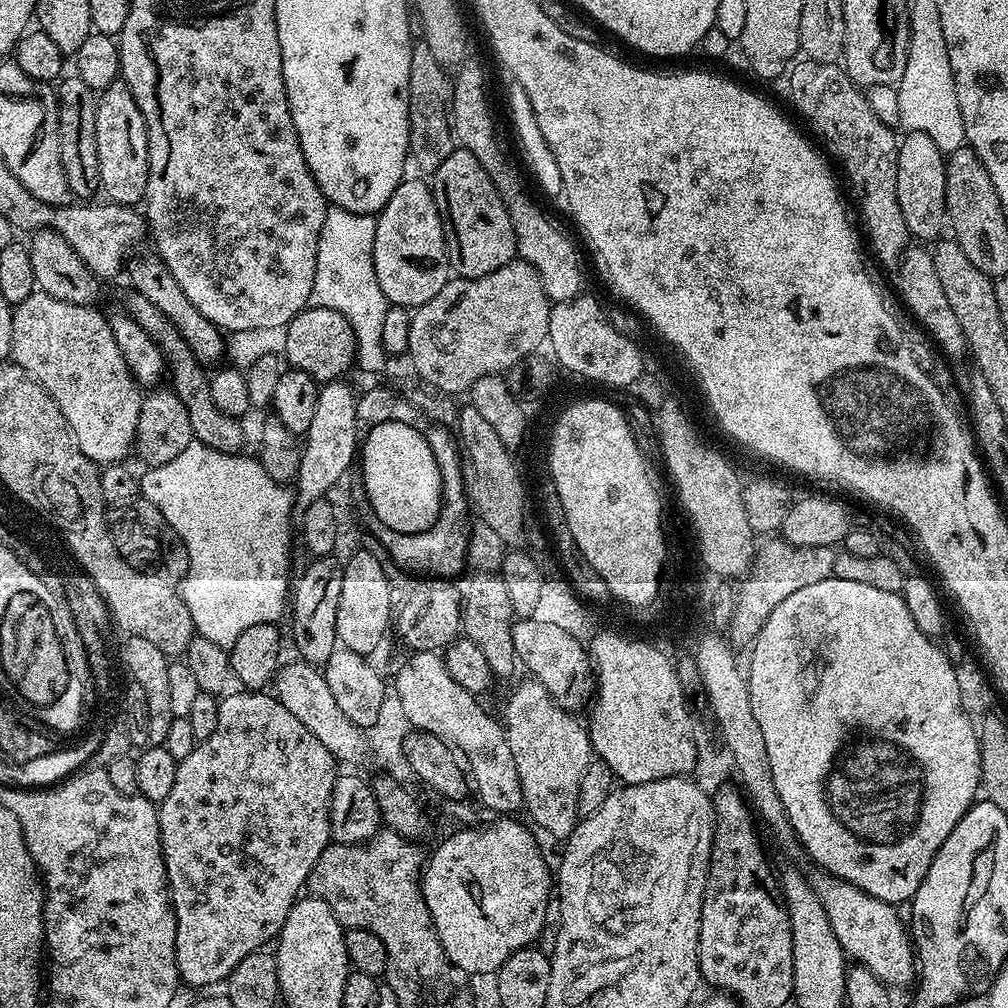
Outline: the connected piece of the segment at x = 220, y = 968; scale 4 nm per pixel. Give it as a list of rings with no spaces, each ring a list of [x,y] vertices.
[[[264,690],[237,691],[229,691],[220,700],[218,727],[214,729],[214,734],[199,741],[196,749],[177,763],[174,786],[169,796],[158,805],[160,841],[168,875],[168,892],[172,896],[172,909],[176,915],[176,965],[181,981],[193,990],[200,990],[207,984],[216,984],[219,980],[220,983],[227,981],[234,966],[238,966],[242,958],[246,958],[251,952],[261,951],[279,937],[286,922],[286,914],[290,914],[292,905],[296,903],[302,889],[308,883],[308,875],[310,870],[314,870],[314,862],[318,862],[322,850],[326,850],[326,846],[332,840],[330,798],[338,775],[336,757],[330,754],[330,750],[326,750],[326,746],[322,746],[322,742],[318,742],[318,738],[314,738],[314,734],[310,734],[310,730],[306,730],[306,726],[302,726],[302,722],[298,722],[298,718],[294,718],[294,714],[290,714],[290,710],[286,710],[286,706],[282,706],[282,702],[276,699],[275,695]]]

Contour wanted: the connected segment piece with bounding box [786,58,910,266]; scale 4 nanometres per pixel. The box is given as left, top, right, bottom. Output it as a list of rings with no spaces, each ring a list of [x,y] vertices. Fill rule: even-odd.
[[[804,58],[791,65],[787,80],[793,106],[808,119],[809,126],[824,139],[825,146],[840,159],[856,191],[856,200],[864,215],[864,228],[877,258],[884,264],[899,265],[909,247],[910,237],[906,218],[902,218],[902,210],[898,207],[897,133],[892,133],[884,125],[883,118],[872,109],[860,85],[848,77],[839,63],[823,64]]]

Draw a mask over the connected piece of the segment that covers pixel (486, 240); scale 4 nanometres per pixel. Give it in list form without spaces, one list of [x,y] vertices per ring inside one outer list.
[[[459,146],[453,147],[450,158],[446,158],[446,162],[442,162],[442,166],[438,166],[438,170],[431,173],[430,187],[444,223],[444,237],[448,247],[448,266],[457,277],[476,279],[517,259],[514,226],[510,222],[510,214],[506,210],[494,182],[490,182],[486,170],[482,170],[482,162],[478,162],[478,158],[474,158],[474,154],[470,154],[465,148]]]

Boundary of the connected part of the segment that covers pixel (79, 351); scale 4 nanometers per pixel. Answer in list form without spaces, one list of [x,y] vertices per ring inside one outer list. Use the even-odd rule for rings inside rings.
[[[39,290],[32,292],[30,298],[26,298],[20,304],[15,305],[12,310],[11,359],[19,368],[26,370],[26,374],[30,374],[34,377],[35,380],[52,395],[54,402],[58,406],[58,410],[62,410],[62,418],[66,418],[66,422],[72,431],[72,437],[78,442],[82,454],[86,454],[86,458],[90,458],[98,466],[107,466],[127,461],[129,459],[127,457],[128,452],[130,456],[130,453],[133,451],[136,443],[136,431],[138,430],[138,414],[140,413],[142,388],[130,374],[130,370],[126,366],[126,358],[122,358],[122,350],[118,350],[118,342],[114,338],[111,326],[108,325],[108,316],[105,315],[105,313],[100,313],[98,309],[99,307],[86,304],[62,302],[58,298],[50,298],[50,294]]]

